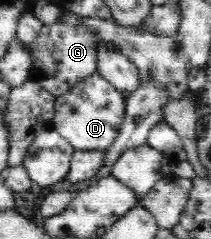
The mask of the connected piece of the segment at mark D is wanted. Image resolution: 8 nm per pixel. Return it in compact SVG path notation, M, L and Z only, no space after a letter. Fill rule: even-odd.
M93 72L88 76L81 77L67 91L57 96L53 123L55 130L61 134L77 150L107 150L117 139L121 125L125 119L127 109L126 97L122 91L115 88L111 82L103 77L99 72Z

